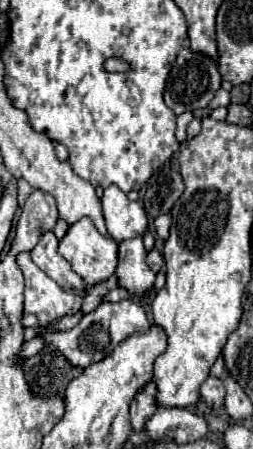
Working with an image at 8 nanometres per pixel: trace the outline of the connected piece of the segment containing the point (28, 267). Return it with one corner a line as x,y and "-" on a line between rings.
19,253
17,265
25,277
25,313
33,313
39,325
49,327
53,321
73,315
81,309
81,295
75,289
63,289
53,279
49,279
33,261
31,255

